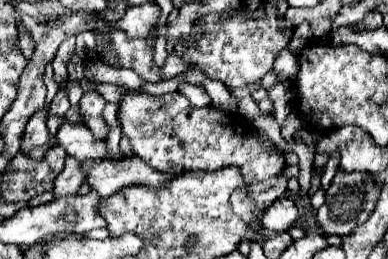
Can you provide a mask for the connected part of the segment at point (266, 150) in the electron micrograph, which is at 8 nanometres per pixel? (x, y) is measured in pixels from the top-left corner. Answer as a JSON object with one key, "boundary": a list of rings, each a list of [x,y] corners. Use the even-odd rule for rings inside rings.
{"boundary":[[[126,91],[118,103],[118,121],[124,135],[130,139],[134,155],[168,175],[180,175],[184,171],[214,171],[238,165],[246,183],[254,183],[278,175],[286,167],[282,157],[284,153],[280,153],[272,141],[262,141],[258,135],[242,127],[236,115],[224,113],[212,105],[202,109],[194,107],[178,91],[160,97]]]}

